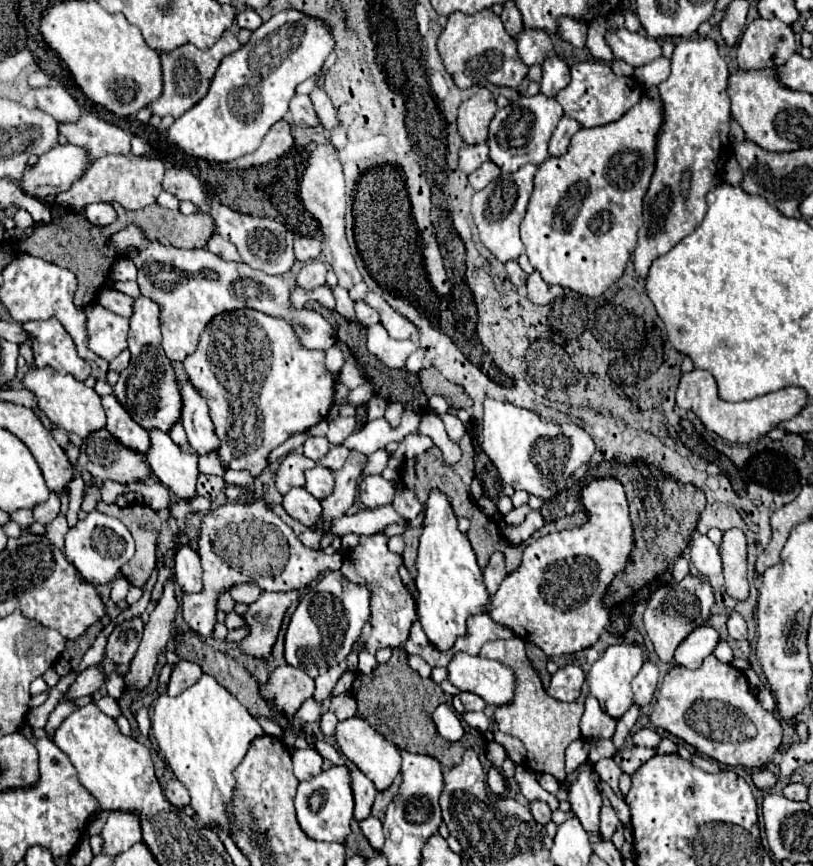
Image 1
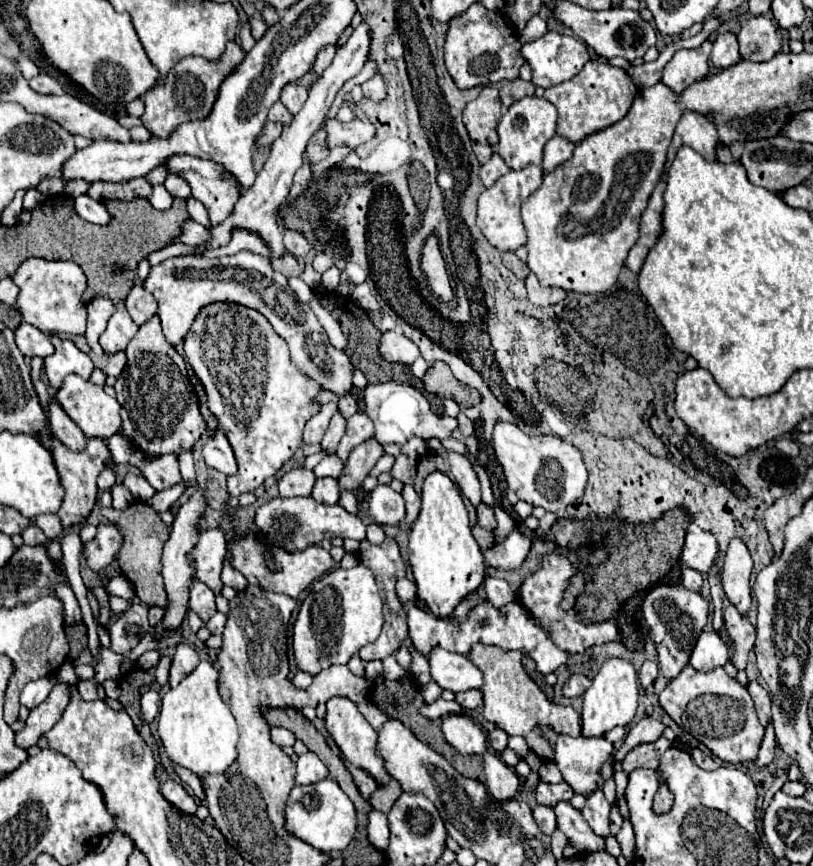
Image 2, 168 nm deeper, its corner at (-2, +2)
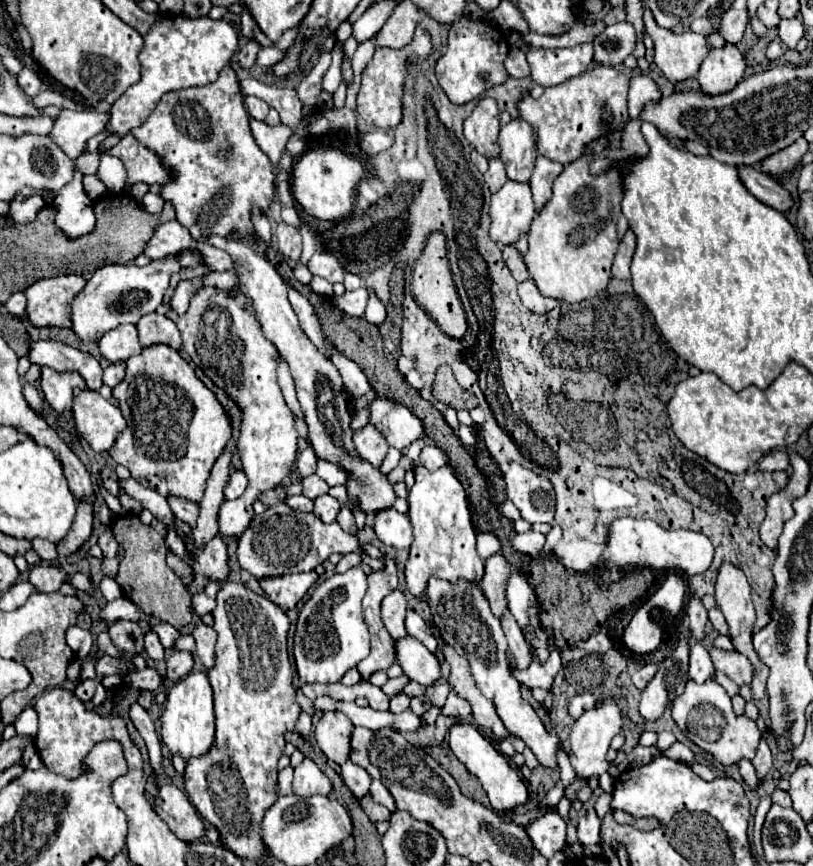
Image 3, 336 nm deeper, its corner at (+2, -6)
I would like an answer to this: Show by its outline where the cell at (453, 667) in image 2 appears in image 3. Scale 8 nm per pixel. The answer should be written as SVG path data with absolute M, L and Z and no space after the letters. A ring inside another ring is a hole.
M407 635L399 643L395 643L395 649L397 649L397 659L403 667L403 673L411 681L417 681L429 687L441 679L439 659L423 643L417 643L417 639Z

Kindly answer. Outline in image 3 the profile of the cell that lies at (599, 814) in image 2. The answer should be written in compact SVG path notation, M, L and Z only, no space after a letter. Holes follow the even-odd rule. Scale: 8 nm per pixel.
M587 809L581 815L581 819L577 823L577 835L579 835L579 841L583 845L601 845L603 843L603 837L601 837L601 819L595 813L595 809Z

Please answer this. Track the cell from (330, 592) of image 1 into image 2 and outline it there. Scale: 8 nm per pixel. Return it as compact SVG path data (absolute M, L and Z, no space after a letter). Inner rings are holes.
M365 565L335 569L317 579L305 597L293 627L293 649L297 667L317 675L331 665L345 665L361 647L373 643L383 625L383 601L373 573Z

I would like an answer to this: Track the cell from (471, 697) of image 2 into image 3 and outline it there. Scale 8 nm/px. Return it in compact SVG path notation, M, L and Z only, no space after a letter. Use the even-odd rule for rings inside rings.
M451 691L449 697L447 697L447 703L443 705L441 713L443 715L451 715L455 719L465 719L465 717L471 715L471 705L465 699L461 699L455 691Z

